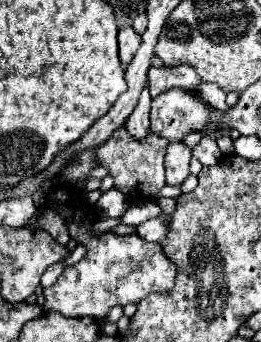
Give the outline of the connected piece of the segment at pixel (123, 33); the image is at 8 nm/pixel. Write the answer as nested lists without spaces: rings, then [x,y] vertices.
[[[132,26],[122,28],[118,34],[118,44],[120,44],[120,62],[124,68],[128,68],[128,64],[132,62],[138,46],[140,46],[140,36],[132,30]]]

